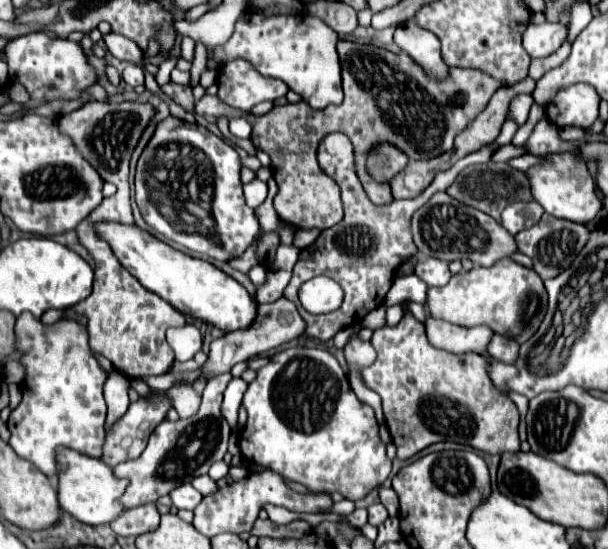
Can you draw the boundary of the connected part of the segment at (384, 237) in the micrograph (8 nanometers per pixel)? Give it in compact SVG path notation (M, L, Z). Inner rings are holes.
M332 133L326 135L324 141L318 147L318 163L322 167L322 171L332 177L340 191L342 191L342 203L344 203L344 219L322 231L318 235L318 239L304 247L300 251L298 263L294 267L294 275L288 283L288 287L284 289L284 297L288 301L292 301L296 307L300 307L298 301L298 287L300 283L304 283L304 279L312 279L314 275L328 275L332 279L336 279L340 283L340 287L344 289L344 303L340 309L326 313L326 315L312 315L304 309L298 309L300 317L306 323L304 335L308 337L316 337L320 341L330 341L340 329L346 329L358 321L362 321L362 317L380 307L384 303L384 297L388 293L388 289L392 287L392 277L394 271L402 265L404 259L408 259L410 255L414 255L418 249L412 241L412 233L410 233L410 219L414 215L414 211L424 205L436 191L446 191L454 179L458 177L460 171L464 171L468 165L476 165L476 163L488 163L494 155L494 151L498 149L498 143L488 143L484 147L480 147L478 151L466 155L464 159L460 159L452 169L442 171L436 175L436 179L432 181L432 185L416 199L400 199L400 201L392 201L390 205L384 207L376 207L374 203L370 203L370 199L366 197L360 179L356 177L356 169L354 169L354 147L350 143L350 139L342 133Z

